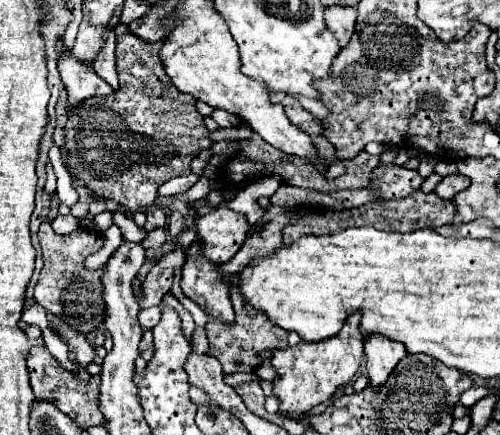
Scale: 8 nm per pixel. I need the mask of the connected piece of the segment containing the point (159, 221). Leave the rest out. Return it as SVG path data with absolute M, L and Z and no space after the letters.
M149 209L149 211L145 211L147 213L147 221L145 221L145 231L153 231L153 229L157 229L157 227L165 227L165 223L167 223L167 215L165 215L165 211L163 209Z

